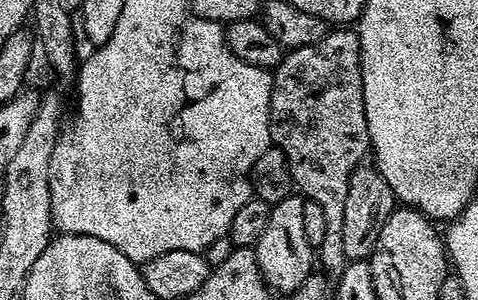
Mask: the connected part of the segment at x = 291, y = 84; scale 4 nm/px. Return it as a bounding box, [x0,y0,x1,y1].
[269,27,370,279]

